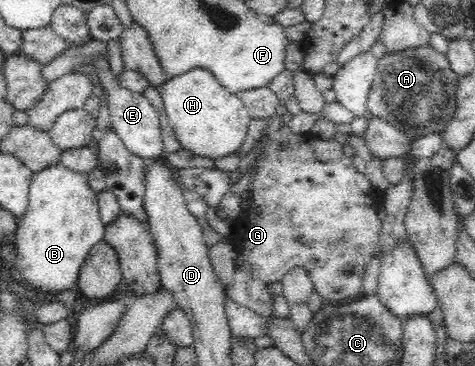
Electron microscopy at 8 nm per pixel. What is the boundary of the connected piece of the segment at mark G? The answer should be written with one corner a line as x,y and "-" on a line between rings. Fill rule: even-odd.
281,113
269,118
265,133
268,133
269,141
257,158
258,174
249,189
252,203
232,225
230,240
238,253
236,264
248,265
256,279
269,283
282,281
290,269
304,267
324,301
340,303
355,299
362,294
366,267
376,252
382,233
379,211
371,197
373,186
365,174
353,166
351,158
343,154
340,141
335,138
327,141
305,139
302,134
295,135
288,130
288,124
282,123
-
297,237
304,237
306,244
297,243

